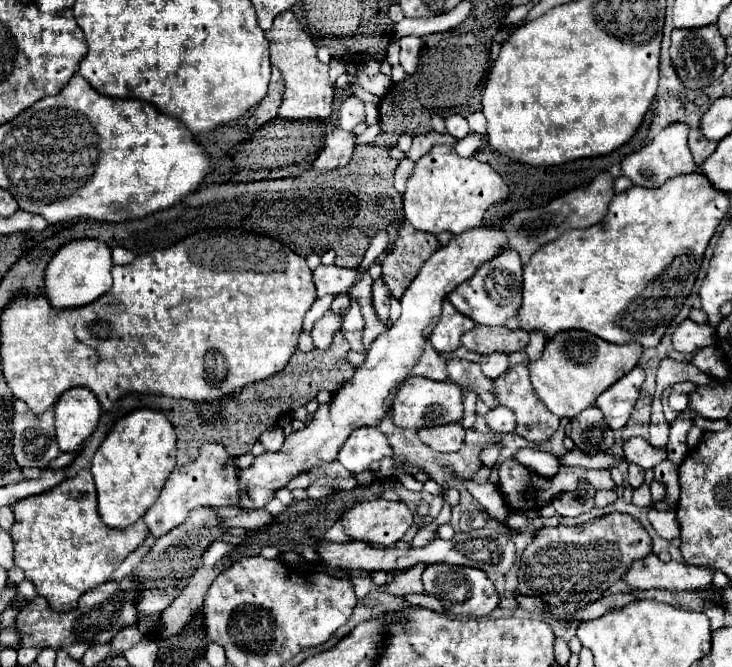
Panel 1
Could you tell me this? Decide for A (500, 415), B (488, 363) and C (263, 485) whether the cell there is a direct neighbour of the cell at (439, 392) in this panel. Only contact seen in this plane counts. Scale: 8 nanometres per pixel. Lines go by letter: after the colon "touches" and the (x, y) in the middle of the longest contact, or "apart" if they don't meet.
A: apart
B: apart
C: touches (397, 391)

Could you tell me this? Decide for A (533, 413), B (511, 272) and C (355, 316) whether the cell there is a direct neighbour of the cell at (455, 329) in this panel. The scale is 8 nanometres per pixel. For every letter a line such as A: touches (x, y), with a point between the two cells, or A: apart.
A: apart
B: touches (460, 311)
C: apart

